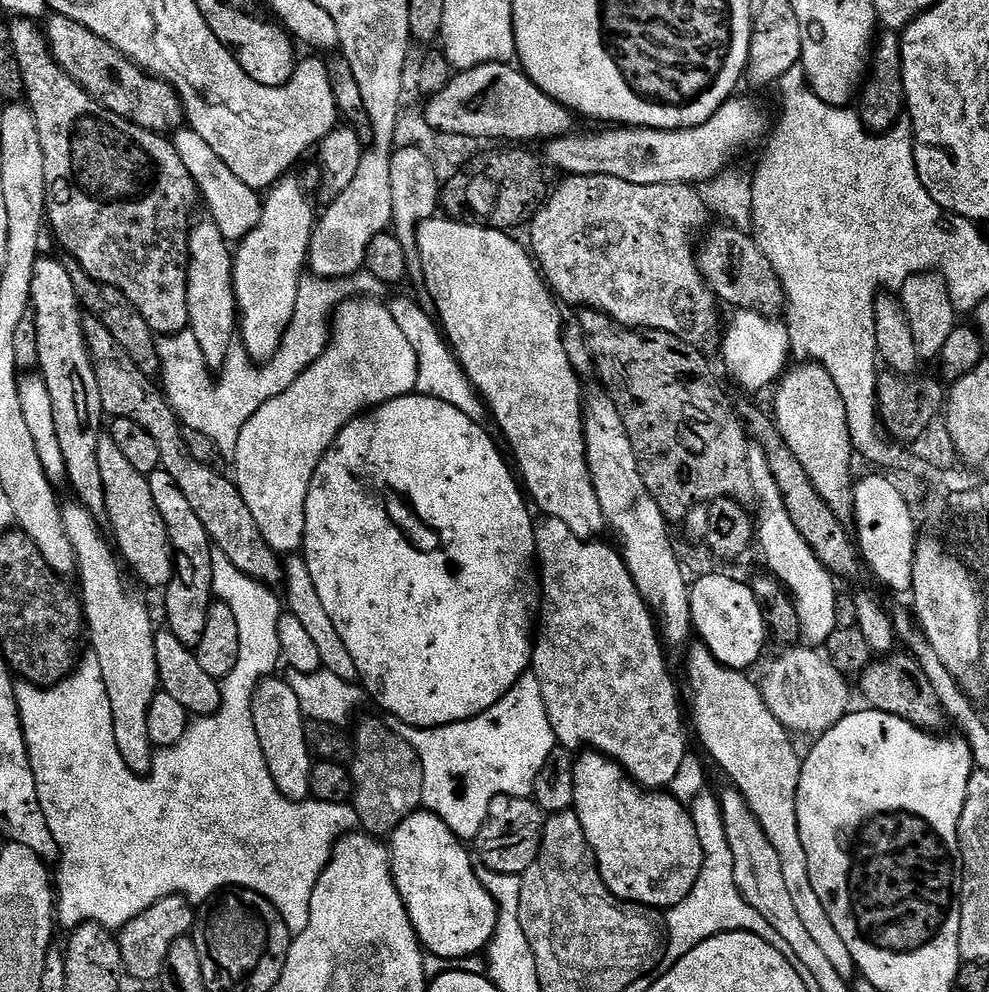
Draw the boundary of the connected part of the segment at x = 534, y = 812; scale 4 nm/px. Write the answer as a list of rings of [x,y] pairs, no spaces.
[[[494,798],[488,818],[474,841],[474,847],[480,851],[479,863],[495,872],[520,876],[536,860],[544,833],[545,819],[545,813],[540,811],[536,801],[531,798]]]

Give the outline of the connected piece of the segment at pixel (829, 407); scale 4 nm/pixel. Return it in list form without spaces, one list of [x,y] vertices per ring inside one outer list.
[[[800,362],[800,365],[789,367],[775,385],[776,401],[773,402],[771,411],[774,413],[776,429],[780,431],[780,437],[784,439],[784,445],[798,458],[802,470],[810,478],[814,490],[834,510],[839,520],[848,522],[853,519],[854,502],[854,475],[852,476],[852,460],[854,453],[850,442],[850,426],[846,418],[846,402],[842,394],[838,394],[838,386],[834,386],[834,378],[822,367],[821,364]]]

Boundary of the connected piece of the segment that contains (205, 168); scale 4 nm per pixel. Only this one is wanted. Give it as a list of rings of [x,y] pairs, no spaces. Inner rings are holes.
[[[187,126],[181,127],[179,131],[171,137],[173,146],[178,150],[178,158],[182,158],[182,166],[190,170],[190,178],[194,178],[196,191],[202,197],[202,202],[208,206],[207,212],[211,219],[215,220],[216,225],[222,234],[230,242],[245,240],[248,235],[258,226],[262,218],[262,196],[257,189],[246,186],[218,154],[214,154],[213,148],[198,134],[194,129]]]

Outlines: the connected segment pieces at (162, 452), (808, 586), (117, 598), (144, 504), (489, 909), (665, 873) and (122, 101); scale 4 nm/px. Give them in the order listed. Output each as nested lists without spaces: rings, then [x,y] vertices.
[[[84,316],[84,337],[92,355],[105,413],[112,418],[121,416],[130,418],[130,422],[138,422],[138,426],[146,429],[154,442],[158,442],[160,467],[178,482],[178,490],[182,490],[194,514],[198,514],[202,526],[206,526],[206,534],[212,539],[215,551],[226,554],[242,574],[262,580],[269,586],[283,585],[285,561],[281,553],[274,551],[266,538],[262,538],[262,530],[258,530],[258,522],[254,522],[254,514],[250,514],[250,506],[246,506],[235,483],[231,479],[220,480],[221,473],[217,469],[198,462],[198,458],[190,454],[184,441],[186,429],[176,417],[161,385],[134,366],[134,358],[118,346],[114,334],[110,334],[96,316]]]
[[[759,446],[749,447],[750,478],[752,491],[760,496],[760,520],[758,516],[758,548],[764,551],[768,559],[767,571],[787,588],[796,606],[800,619],[800,634],[803,643],[808,646],[827,645],[830,634],[838,625],[835,622],[835,600],[838,593],[837,581],[828,567],[814,554],[806,538],[798,532],[790,510],[786,508],[784,495],[773,476],[769,460],[764,449]]]
[[[79,502],[65,503],[63,510],[66,534],[70,537],[70,546],[74,546],[76,551],[76,570],[80,580],[78,592],[82,597],[86,636],[89,641],[92,639],[90,648],[102,665],[102,682],[106,682],[106,694],[110,694],[114,742],[118,742],[122,762],[130,766],[132,772],[146,776],[152,768],[154,755],[150,729],[146,727],[146,714],[160,688],[152,616],[147,606],[128,589],[128,580],[124,577],[125,565],[106,532],[104,537],[101,521]]]
[[[108,434],[101,435],[98,442],[98,470],[102,473],[102,486],[106,490],[106,520],[112,523],[111,535],[123,563],[131,571],[132,568],[136,571],[137,578],[146,587],[167,588],[176,572],[172,539],[168,537],[162,514],[158,514],[154,506],[154,494],[150,494],[147,476],[134,470],[133,464]]]
[[[417,810],[409,814],[398,827],[392,832],[390,837],[390,859],[392,861],[392,877],[396,883],[396,889],[398,894],[402,898],[402,902],[406,906],[408,911],[408,917],[410,922],[414,926],[416,931],[416,937],[420,940],[421,945],[427,953],[433,956],[438,956],[445,962],[460,962],[464,957],[472,956],[476,953],[483,953],[487,949],[488,945],[492,943],[492,935],[496,932],[496,923],[500,917],[500,910],[496,906],[496,900],[488,891],[486,886],[482,886],[478,875],[477,865],[474,863],[472,865],[472,860],[468,857],[468,852],[465,845],[461,840],[457,838],[454,833],[450,830],[450,826],[446,826],[446,822],[442,822],[442,818],[438,818],[434,813],[427,810]]]
[[[581,751],[575,761],[572,808],[578,822],[582,822],[582,830],[596,855],[600,877],[604,879],[609,892],[629,904],[645,904],[661,910],[673,908],[675,904],[682,902],[686,894],[694,890],[694,882],[698,882],[698,874],[702,874],[704,861],[702,842],[685,801],[683,804],[682,801],[675,800],[668,790],[641,788],[621,764],[600,752]]]
[[[59,14],[49,15],[47,20],[46,35],[52,56],[63,66],[64,72],[96,99],[96,103],[151,132],[172,134],[185,123],[184,104],[168,81],[139,68],[133,60],[110,46],[110,42],[98,38],[98,34],[94,34],[94,30],[85,24]]]

